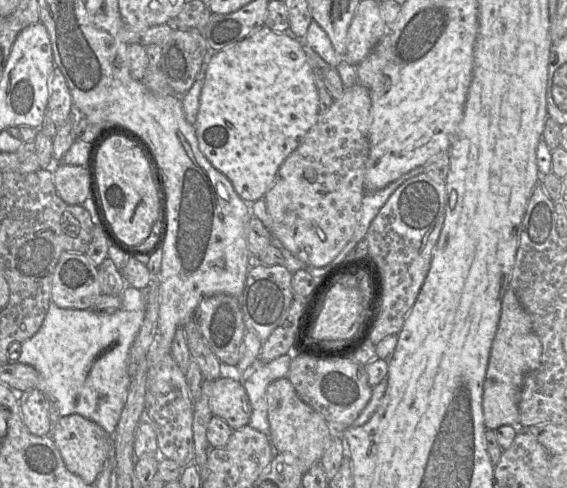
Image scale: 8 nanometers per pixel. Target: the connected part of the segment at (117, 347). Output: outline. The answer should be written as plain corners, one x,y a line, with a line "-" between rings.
126,286
121,293
121,308
114,314
99,314
93,309
63,309
51,302
38,332
22,343
18,362
31,365
39,375
38,389
54,401
60,416
79,414
114,435
127,401
131,376
130,349
141,329
146,314
146,292

